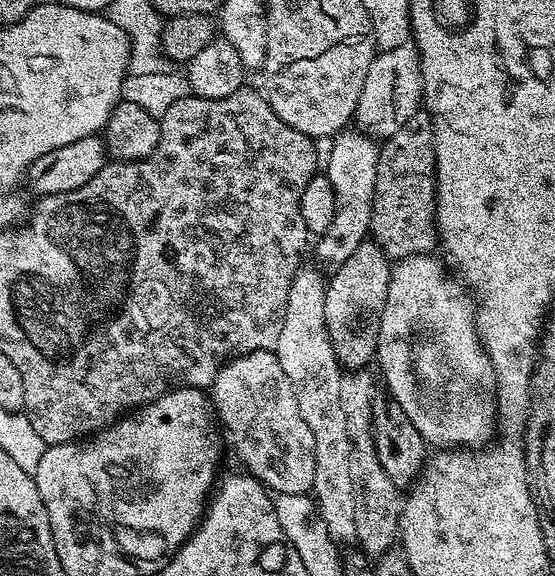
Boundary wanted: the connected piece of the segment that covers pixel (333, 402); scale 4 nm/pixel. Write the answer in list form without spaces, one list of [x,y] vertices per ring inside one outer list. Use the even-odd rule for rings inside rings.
[[[303,266],[292,278],[292,290],[288,292],[286,317],[280,330],[276,355],[280,366],[284,366],[284,374],[288,374],[288,382],[292,382],[292,390],[296,390],[300,414],[304,414],[304,422],[308,422],[308,430],[312,430],[316,450],[312,496],[318,505],[318,513],[335,542],[350,542],[356,534],[356,498],[352,494],[352,474],[348,470],[348,426],[344,426],[344,413],[340,410],[340,382],[344,372],[326,333],[326,280],[321,276],[323,273],[314,268]]]

